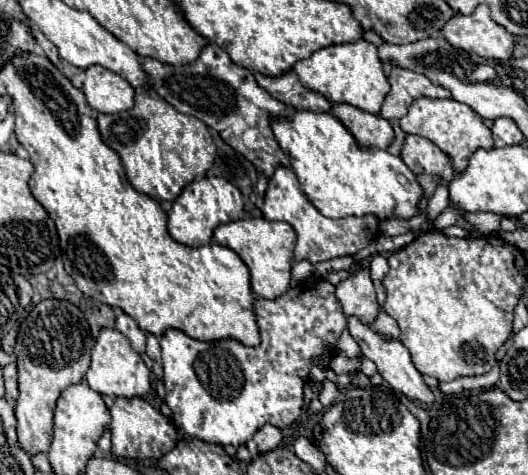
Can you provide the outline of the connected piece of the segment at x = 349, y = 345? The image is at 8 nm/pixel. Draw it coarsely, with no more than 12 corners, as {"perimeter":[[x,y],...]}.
{"perimeter":[[349,331],[341,333],[337,353],[355,357],[359,345]]}

